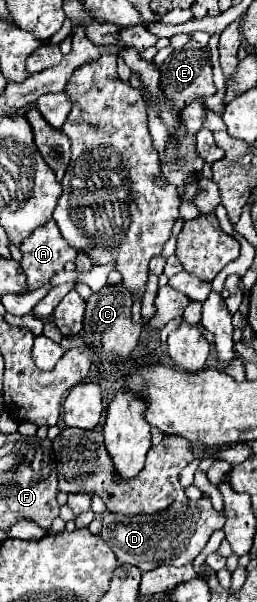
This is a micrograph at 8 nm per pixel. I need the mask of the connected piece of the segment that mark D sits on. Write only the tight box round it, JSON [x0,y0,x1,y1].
[101,497,225,571]

